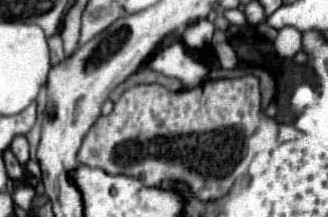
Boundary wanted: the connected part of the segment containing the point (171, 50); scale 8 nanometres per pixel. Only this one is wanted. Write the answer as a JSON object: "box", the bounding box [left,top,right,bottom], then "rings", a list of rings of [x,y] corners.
{"box":[150,45,208,89],"rings":[[[168,45],[160,53],[154,55],[150,67],[162,75],[176,77],[184,83],[186,89],[192,89],[202,83],[208,67],[193,57],[190,57],[184,45]]]}

